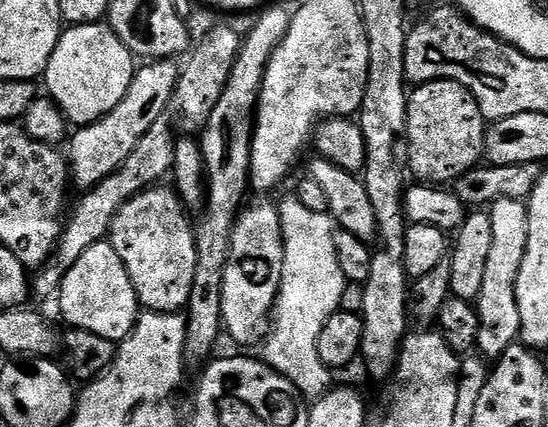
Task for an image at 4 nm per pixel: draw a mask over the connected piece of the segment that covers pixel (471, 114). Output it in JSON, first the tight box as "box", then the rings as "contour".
{"box":[405,77,488,183],"contour":[[[441,77],[437,81],[427,81],[424,85],[415,85],[407,98],[407,135],[405,153],[411,156],[409,169],[416,173],[423,183],[451,183],[476,168],[484,160],[487,143],[488,122],[483,115],[474,92],[463,86],[464,82],[450,77]]]}

